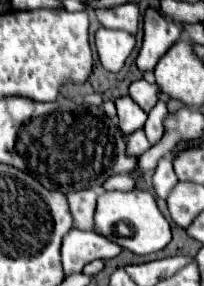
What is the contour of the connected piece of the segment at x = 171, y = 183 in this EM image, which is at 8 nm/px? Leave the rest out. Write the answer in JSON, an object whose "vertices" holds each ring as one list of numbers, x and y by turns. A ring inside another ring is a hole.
{"vertices":[[164,156,164,158,158,162,158,168,156,168,154,178,152,178,152,184,154,184,154,192,156,192,160,198,168,198,170,190,178,184,178,178,176,178,176,174,174,174,170,156]]}

